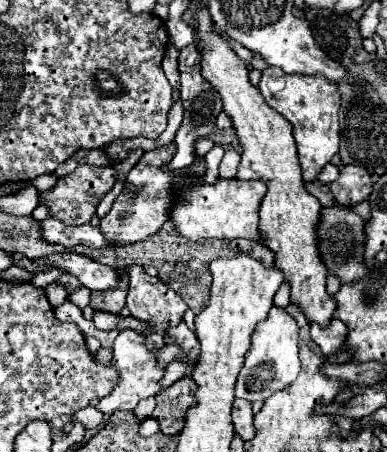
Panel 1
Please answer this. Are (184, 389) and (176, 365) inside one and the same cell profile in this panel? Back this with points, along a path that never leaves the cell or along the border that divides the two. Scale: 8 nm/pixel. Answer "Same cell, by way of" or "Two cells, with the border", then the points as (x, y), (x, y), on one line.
Two cells, with the border (164, 388), (172, 386), (175, 382), (178, 382), (183, 378), (193, 377)

